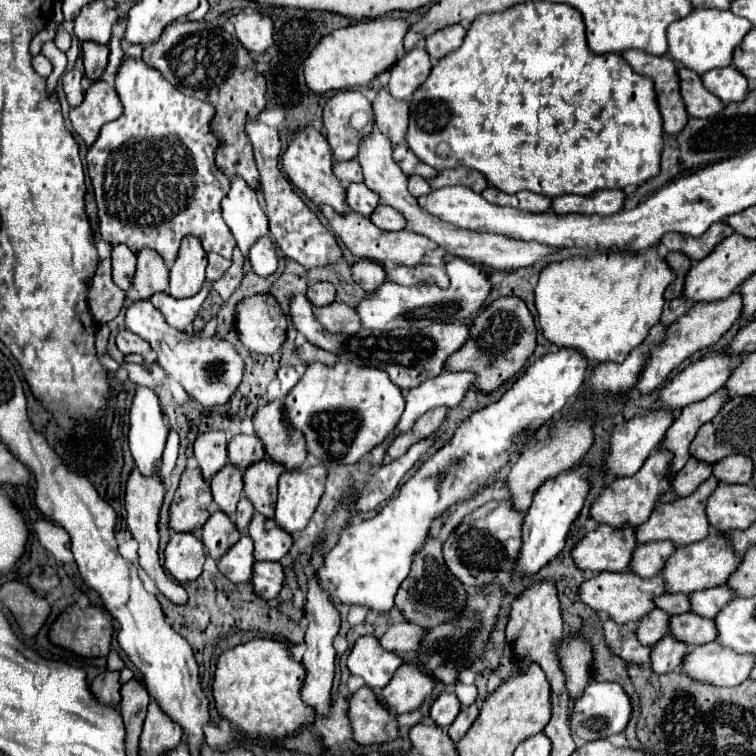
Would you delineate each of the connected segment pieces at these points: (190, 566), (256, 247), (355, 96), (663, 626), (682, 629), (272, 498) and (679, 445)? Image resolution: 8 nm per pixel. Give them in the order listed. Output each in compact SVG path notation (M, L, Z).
M173 533L165 549L165 567L177 581L197 579L203 571L207 551L193 533Z
M265 235L261 239L257 239L257 243L251 245L249 249L249 261L251 261L251 267L257 275L261 277L267 277L271 273L275 273L277 269L277 253L275 253L275 247L273 247L273 241Z
M339 91L325 103L323 125L335 161L353 159L359 135L373 131L371 101L361 91Z
M653 609L651 613L647 613L645 617L641 617L639 627L637 627L637 639L643 645L655 645L659 639L663 639L663 635L667 635L667 613L663 613L661 609Z
M681 613L671 617L669 635L687 647L703 645L715 639L715 623L713 619L695 617L695 613Z
M273 459L257 461L249 465L243 475L245 495L253 503L255 511L263 513L265 517L273 517L275 501L277 501L277 479L285 471L285 467Z
M719 389L717 393L709 395L707 399L691 403L677 413L673 425L667 429L667 433L661 441L663 449L673 453L673 459L669 465L671 473L677 473L685 467L685 463L689 461L689 443L693 441L697 429L703 423L711 421L719 413L719 409L725 401L727 401L727 391Z

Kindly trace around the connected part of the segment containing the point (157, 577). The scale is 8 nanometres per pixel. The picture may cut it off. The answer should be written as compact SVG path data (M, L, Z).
M133 469L129 483L127 483L127 493L125 493L125 509L127 509L127 525L129 531L133 533L133 539L137 539L139 543L139 565L147 571L147 575L155 581L157 589L175 605L183 605L187 601L187 593L183 587L179 587L179 583L171 577L165 575L161 561L159 561L159 529L157 529L157 521L159 521L159 507L163 503L163 483L157 477L143 477L137 469Z

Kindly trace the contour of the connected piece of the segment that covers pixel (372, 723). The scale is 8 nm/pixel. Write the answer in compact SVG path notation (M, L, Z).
M361 687L349 699L347 719L351 725L351 737L359 745L379 745L397 737L397 717L377 701L375 693Z

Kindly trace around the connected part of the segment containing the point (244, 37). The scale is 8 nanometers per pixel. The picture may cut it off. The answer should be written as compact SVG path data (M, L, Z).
M237 13L237 15L233 15L229 21L235 25L237 39L241 41L241 45L243 45L249 53L259 55L259 53L263 53L263 51L271 45L271 41L273 41L273 21L271 21L267 15L263 15L263 13Z

